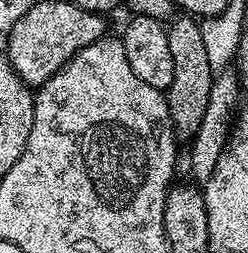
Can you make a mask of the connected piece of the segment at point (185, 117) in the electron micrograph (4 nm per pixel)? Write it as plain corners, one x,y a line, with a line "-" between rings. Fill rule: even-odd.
176,16
170,22
167,38
169,52
173,58
173,83
169,83
165,91
171,126
175,129
176,138
190,139
199,134
201,119
205,119
205,111
209,108
209,91
213,91
217,73
209,65
202,27
194,16

